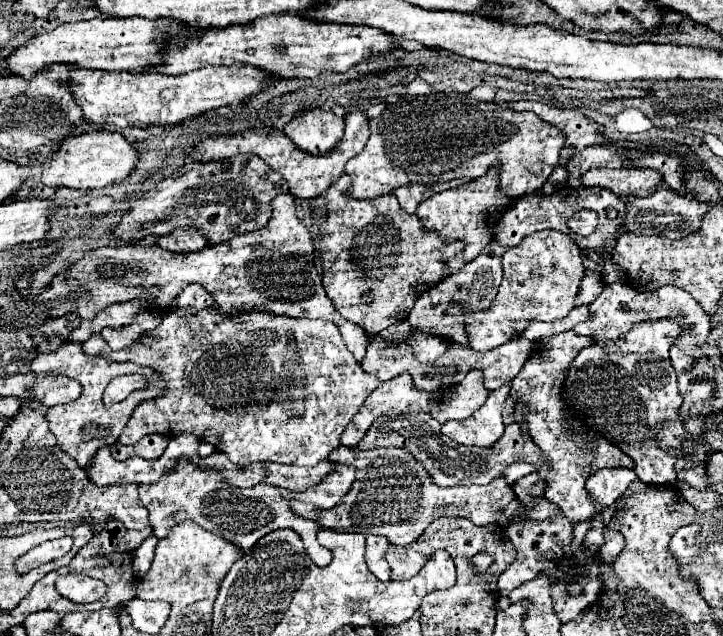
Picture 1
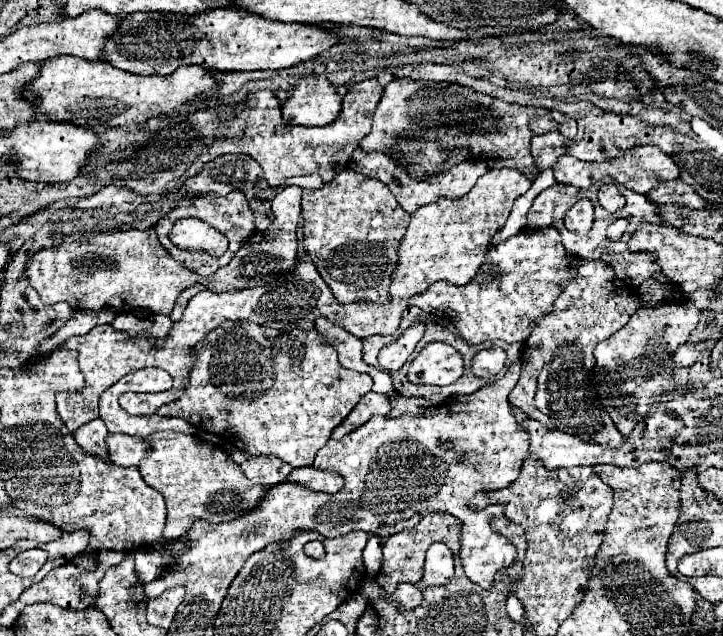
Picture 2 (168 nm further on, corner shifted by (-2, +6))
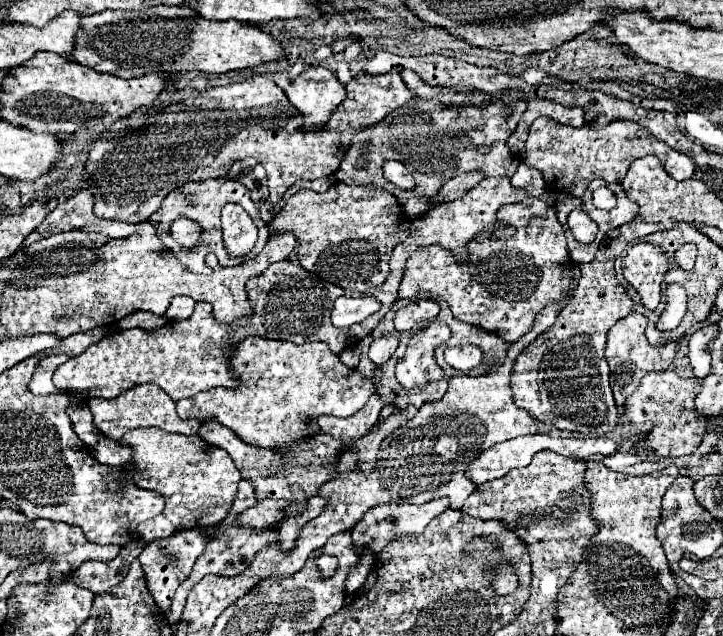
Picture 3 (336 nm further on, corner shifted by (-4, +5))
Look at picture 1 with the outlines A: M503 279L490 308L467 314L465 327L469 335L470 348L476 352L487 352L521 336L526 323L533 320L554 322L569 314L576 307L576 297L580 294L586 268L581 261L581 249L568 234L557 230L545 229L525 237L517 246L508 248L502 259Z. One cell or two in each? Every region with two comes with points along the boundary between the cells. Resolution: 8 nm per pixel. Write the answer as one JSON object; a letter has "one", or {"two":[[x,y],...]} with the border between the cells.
{"A":"one"}

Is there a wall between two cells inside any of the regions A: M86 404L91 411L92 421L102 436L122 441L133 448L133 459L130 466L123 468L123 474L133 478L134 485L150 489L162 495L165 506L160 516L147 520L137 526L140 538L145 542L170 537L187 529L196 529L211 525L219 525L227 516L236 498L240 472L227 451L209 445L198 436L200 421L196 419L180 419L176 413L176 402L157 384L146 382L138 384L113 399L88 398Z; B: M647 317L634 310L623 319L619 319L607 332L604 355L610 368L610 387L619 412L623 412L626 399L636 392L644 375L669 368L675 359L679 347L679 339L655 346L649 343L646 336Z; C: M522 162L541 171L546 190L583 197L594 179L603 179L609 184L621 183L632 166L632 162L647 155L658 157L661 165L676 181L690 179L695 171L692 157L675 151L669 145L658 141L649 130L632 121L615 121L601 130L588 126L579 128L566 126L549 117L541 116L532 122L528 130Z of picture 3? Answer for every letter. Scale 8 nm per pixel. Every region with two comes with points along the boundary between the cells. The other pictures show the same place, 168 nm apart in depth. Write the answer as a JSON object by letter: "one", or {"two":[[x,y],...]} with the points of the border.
{"A":{"two":[[197,435],[171,432],[157,426],[147,426],[134,428],[128,431],[121,439]]},"B":"one","C":"one"}

